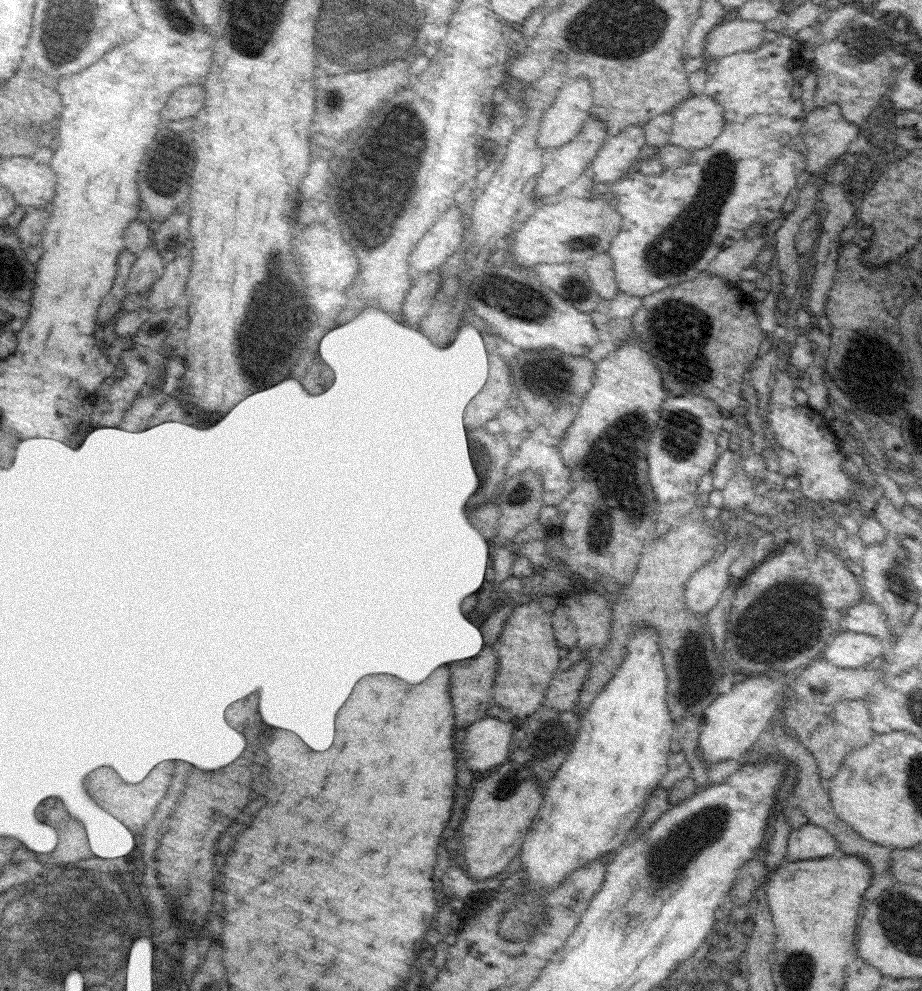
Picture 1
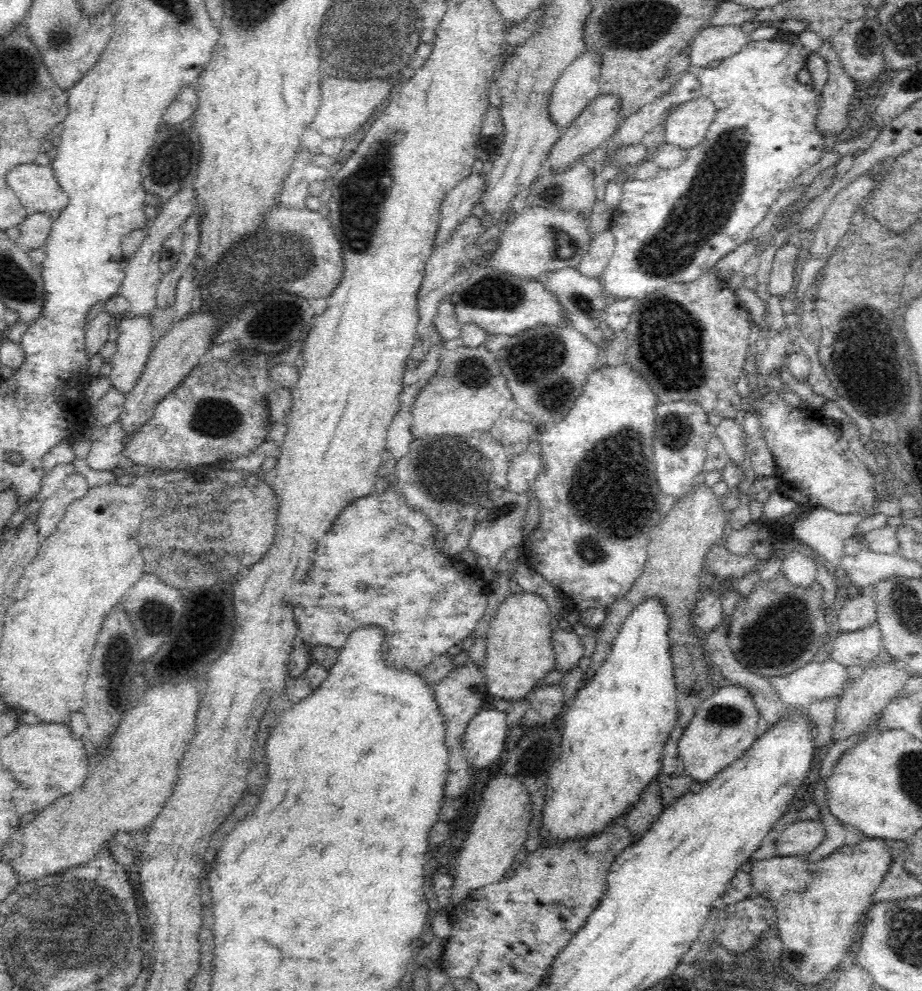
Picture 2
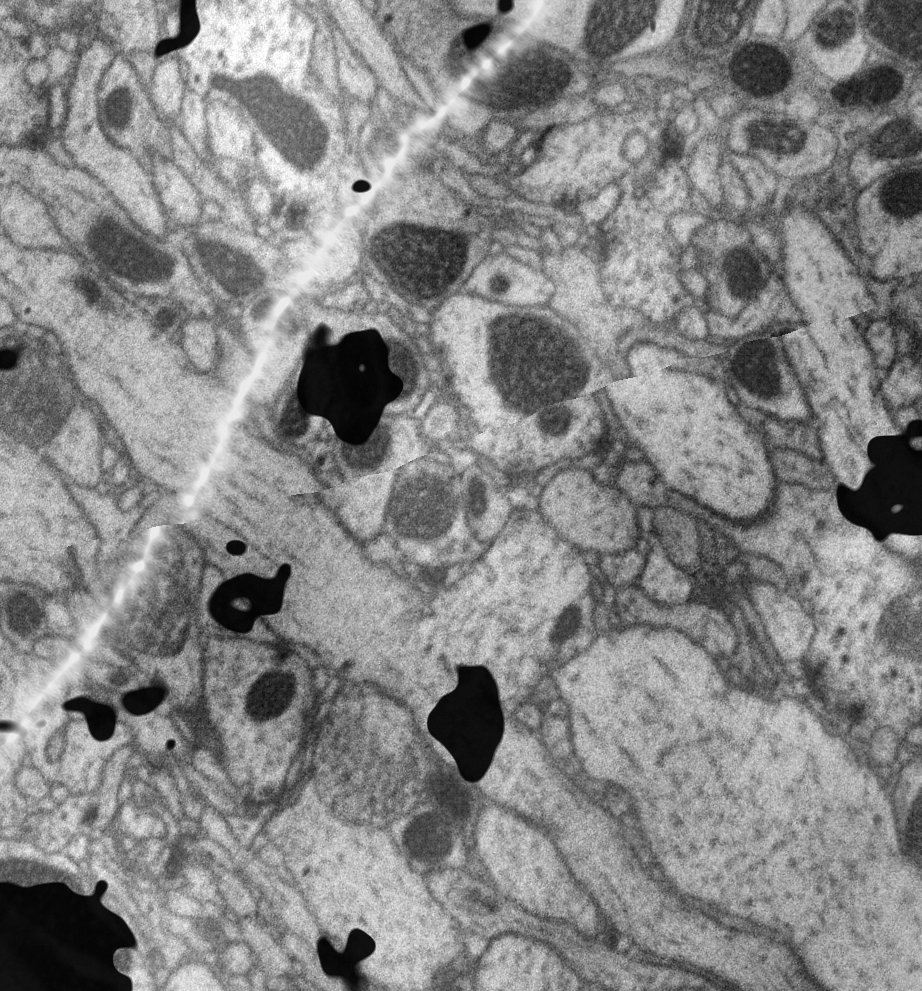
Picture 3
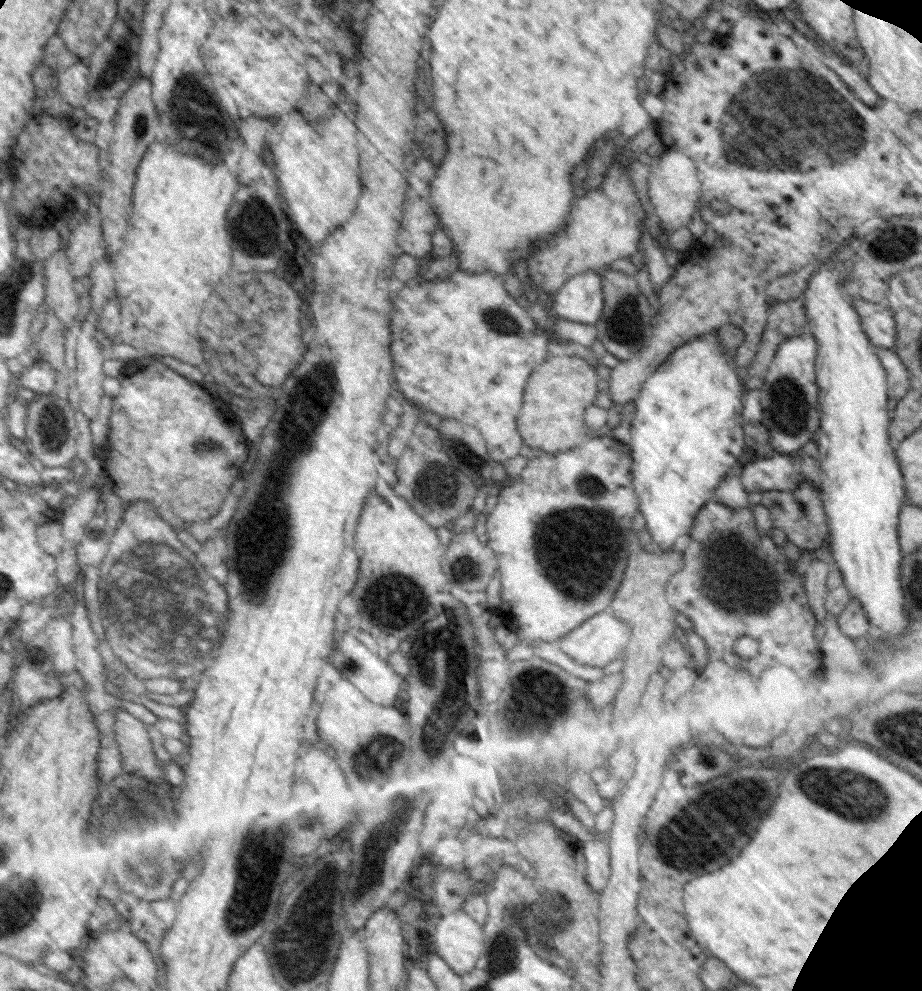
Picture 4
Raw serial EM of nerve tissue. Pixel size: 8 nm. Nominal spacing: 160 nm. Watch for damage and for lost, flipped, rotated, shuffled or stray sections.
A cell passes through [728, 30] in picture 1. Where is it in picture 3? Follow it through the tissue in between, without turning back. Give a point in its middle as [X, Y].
[167, 90]

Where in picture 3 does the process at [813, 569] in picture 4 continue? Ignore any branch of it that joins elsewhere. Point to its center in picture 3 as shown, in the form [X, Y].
[702, 172]

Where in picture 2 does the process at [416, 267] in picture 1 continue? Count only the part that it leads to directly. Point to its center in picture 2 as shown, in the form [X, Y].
[458, 205]

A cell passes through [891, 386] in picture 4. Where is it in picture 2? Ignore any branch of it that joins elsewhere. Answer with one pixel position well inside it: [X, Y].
[800, 837]

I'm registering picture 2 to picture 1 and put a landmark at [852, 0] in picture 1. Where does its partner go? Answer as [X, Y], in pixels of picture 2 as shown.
[852, 0]

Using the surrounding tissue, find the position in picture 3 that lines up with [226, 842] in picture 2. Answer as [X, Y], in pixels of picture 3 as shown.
[664, 858]

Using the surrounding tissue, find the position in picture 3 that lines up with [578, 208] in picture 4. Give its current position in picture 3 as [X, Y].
[704, 664]

